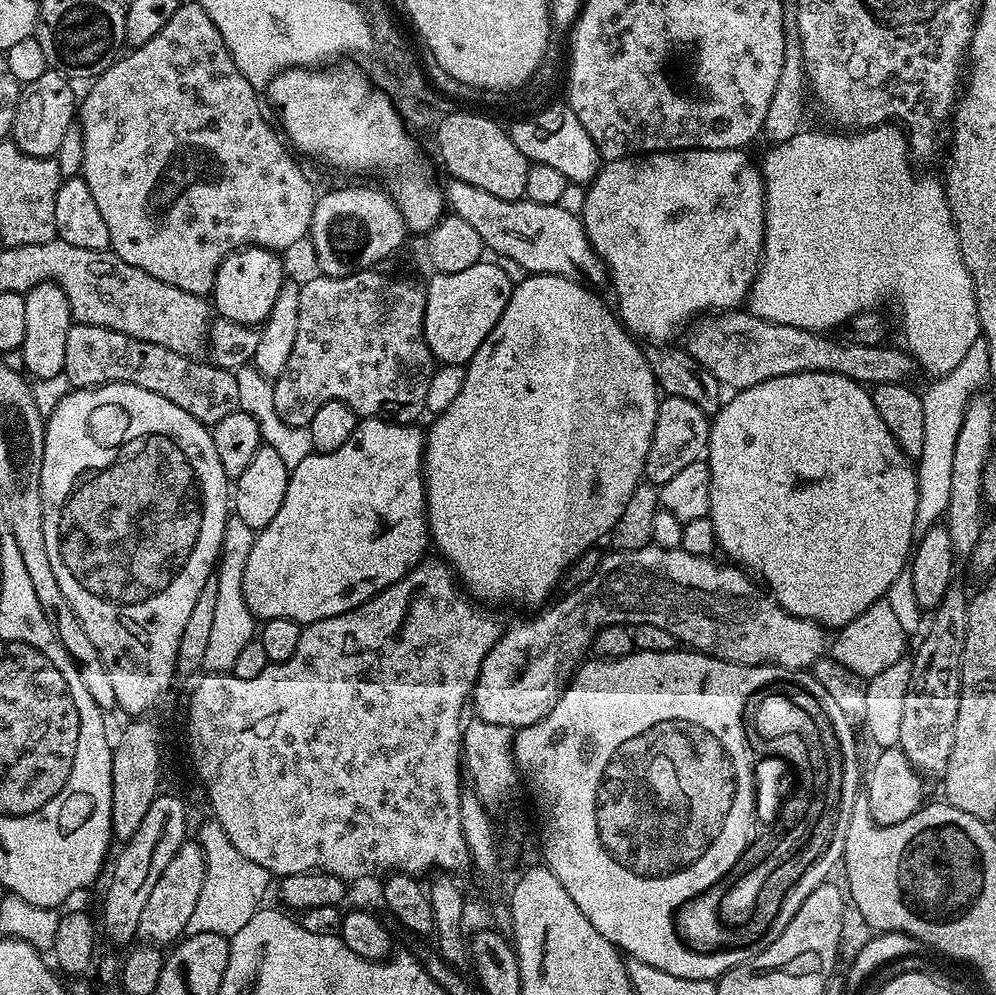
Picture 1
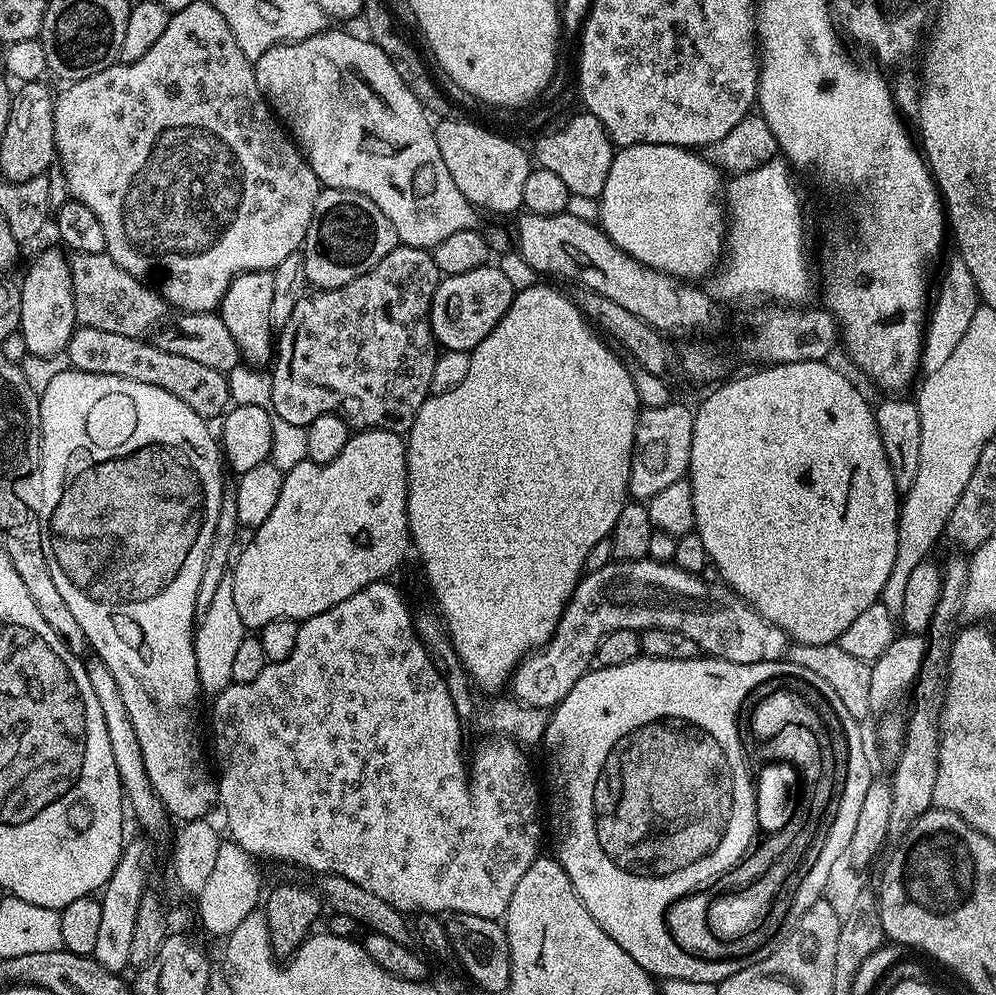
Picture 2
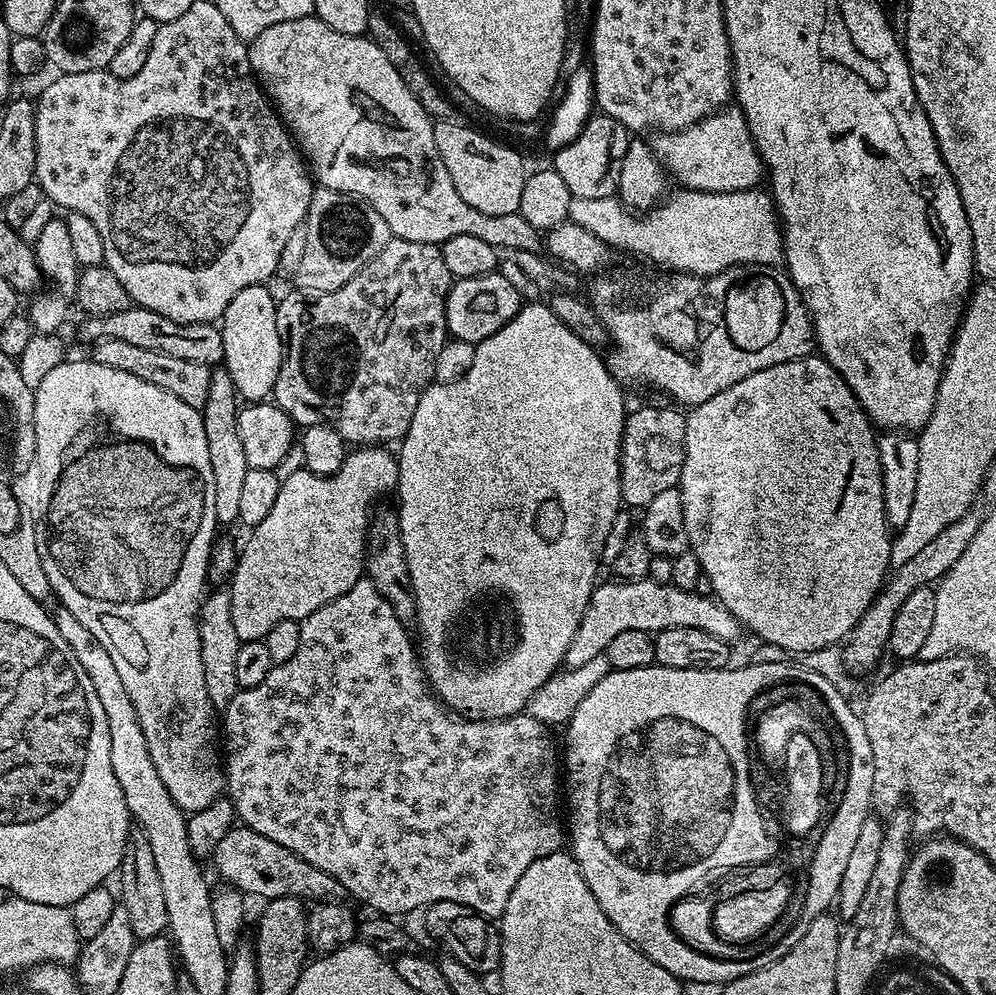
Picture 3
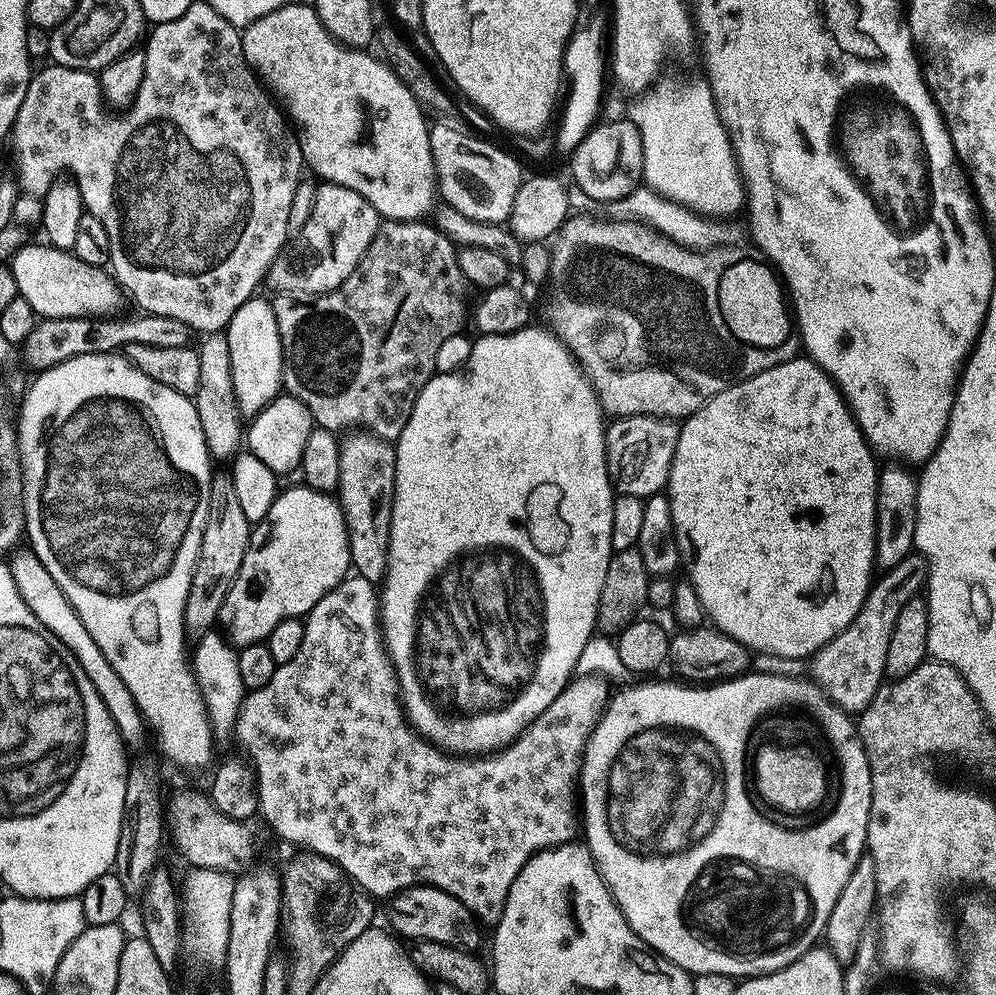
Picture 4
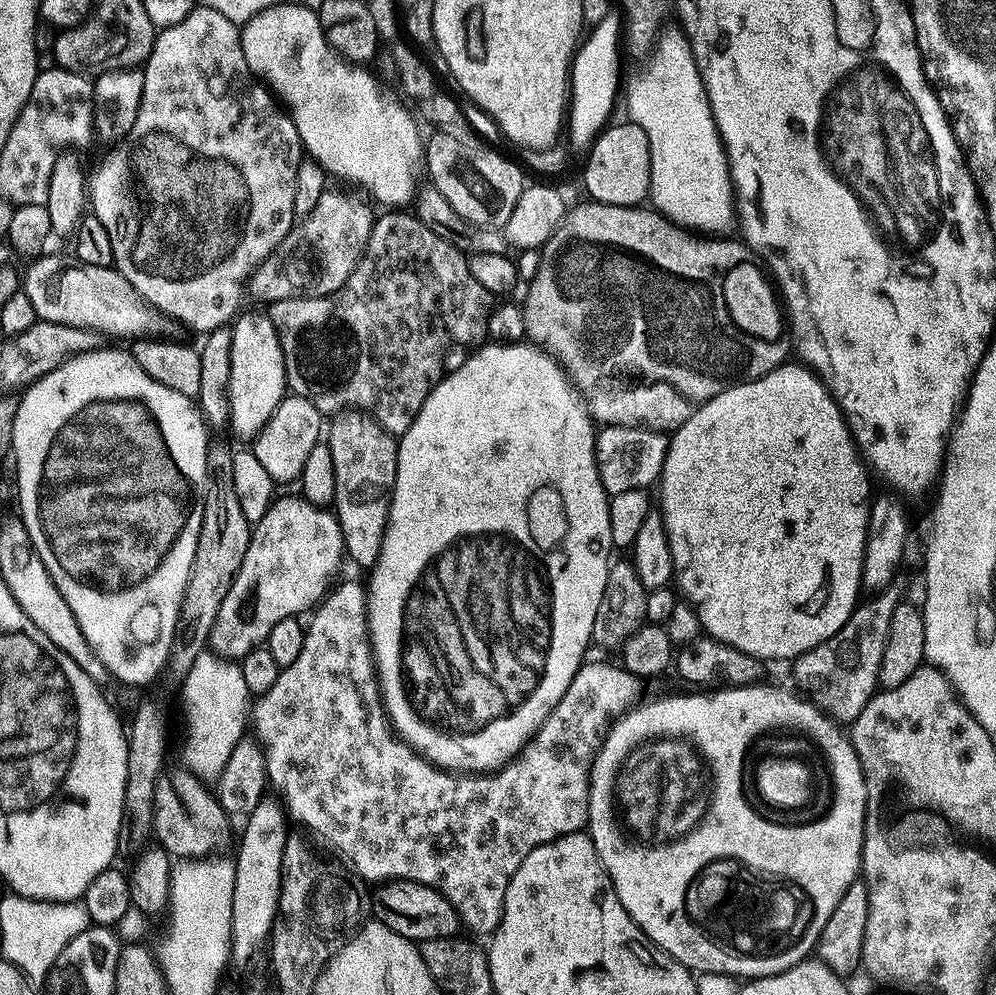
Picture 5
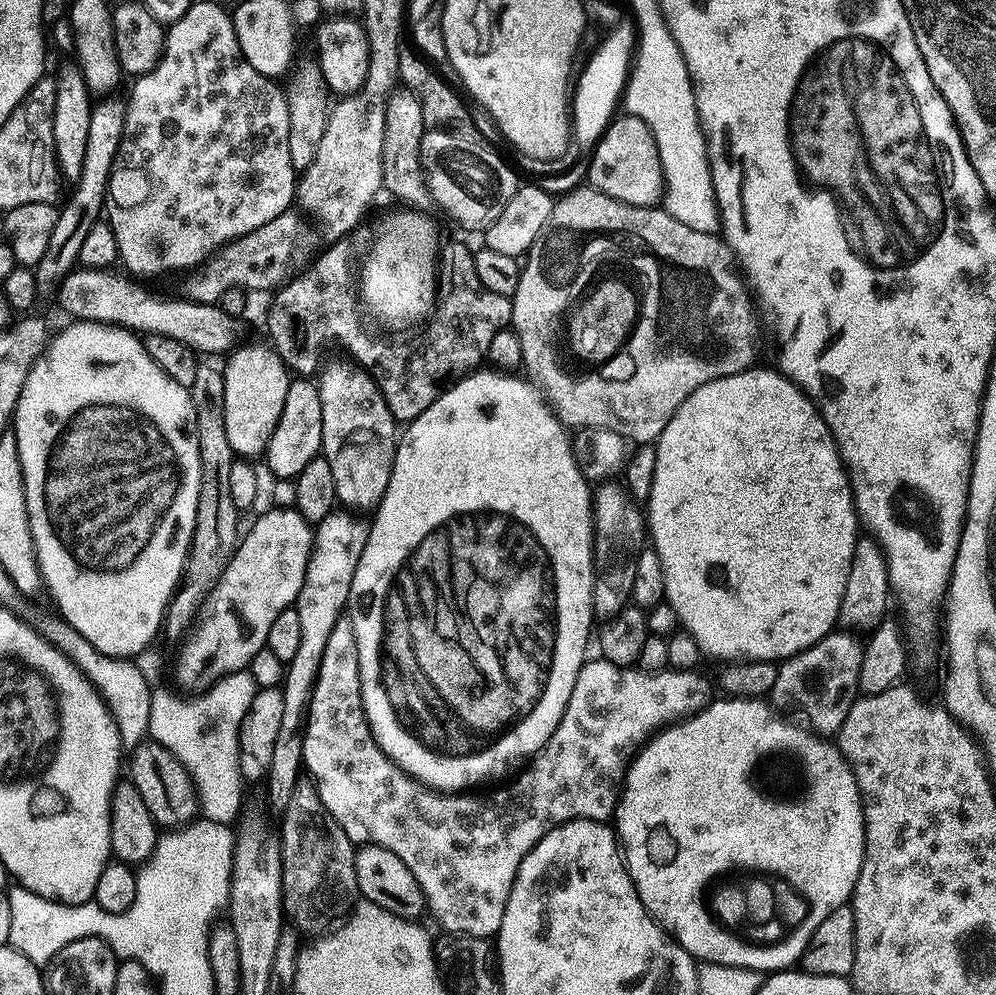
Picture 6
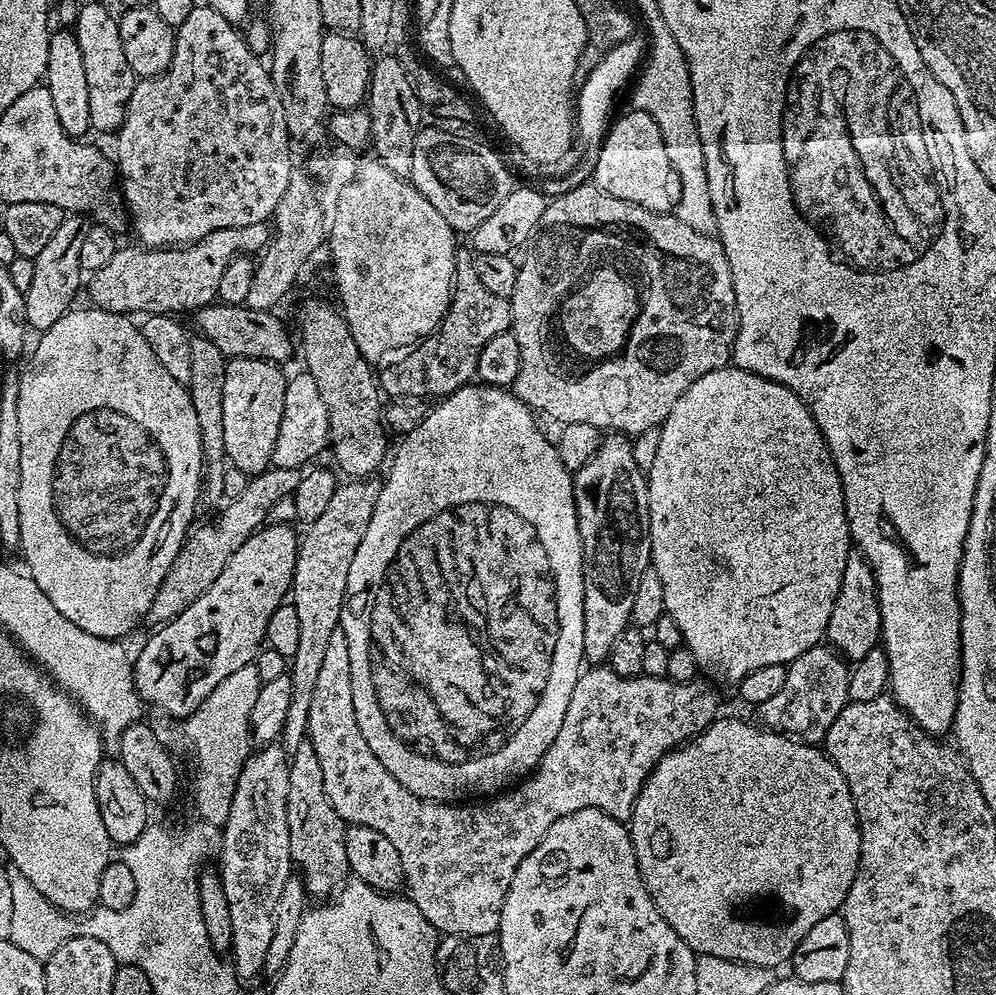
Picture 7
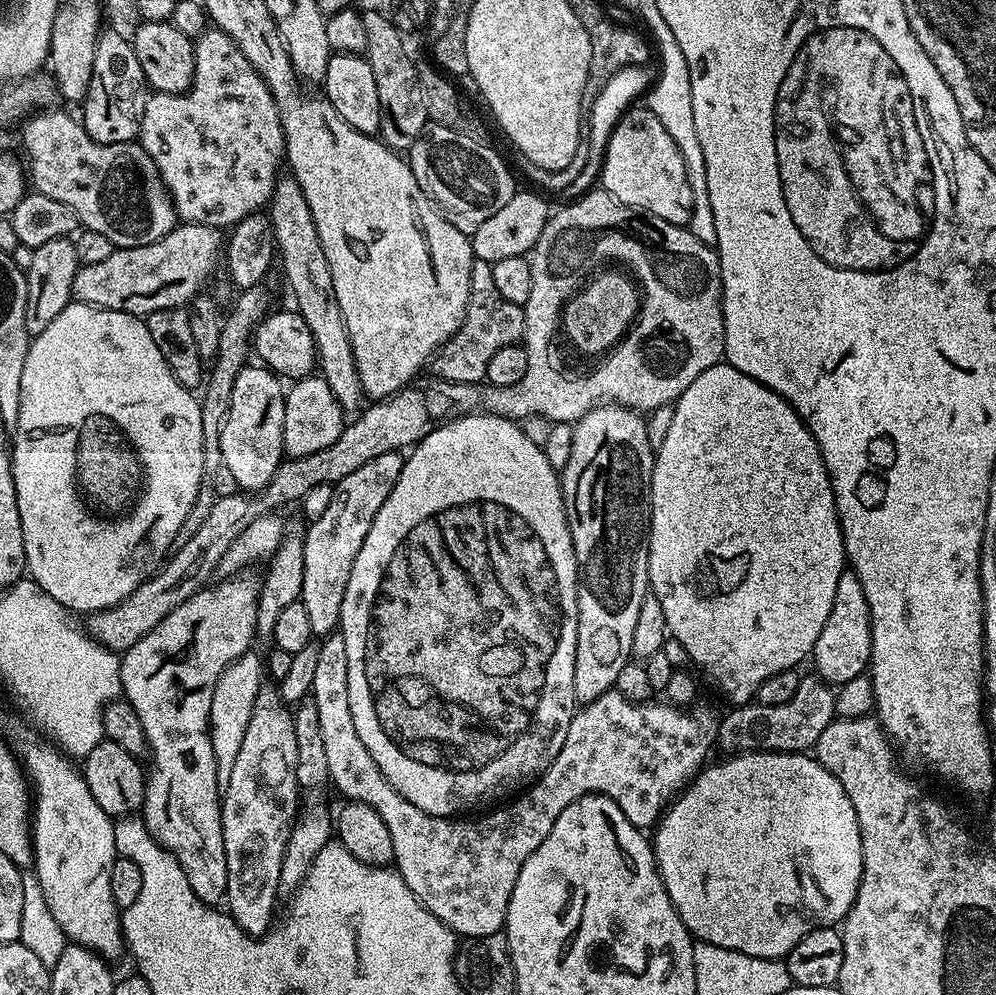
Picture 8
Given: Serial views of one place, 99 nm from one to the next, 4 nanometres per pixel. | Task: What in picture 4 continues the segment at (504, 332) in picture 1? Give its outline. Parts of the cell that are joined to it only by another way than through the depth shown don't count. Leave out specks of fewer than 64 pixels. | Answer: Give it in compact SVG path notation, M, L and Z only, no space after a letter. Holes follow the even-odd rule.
M529 326L520 328L517 332L510 334L498 334L497 336L481 335L480 340L472 344L472 349L468 352L468 361L464 368L457 372L444 372L432 376L430 382L418 394L414 402L414 410L402 430L399 440L395 441L396 450L396 489L394 490L394 502L392 503L392 521L390 522L390 550L388 551L388 575L385 577L380 598L380 618L382 621L382 631L384 643L388 650L388 656L392 659L392 665L396 667L396 680L400 683L400 695L406 711L409 723L425 739L430 739L437 747L442 747L454 754L482 754L495 751L506 744L512 743L524 729L554 702L561 690L568 686L573 677L578 662L578 654L582 654L582 646L597 631L597 612L599 610L600 595L606 577L606 570L613 555L610 546L610 526L612 525L612 501L614 499L614 489L612 478L608 474L608 455L606 454L606 442L604 433L606 431L606 413L600 407L600 398L592 389L592 383L577 364L568 347L556 337L547 327L535 328Z

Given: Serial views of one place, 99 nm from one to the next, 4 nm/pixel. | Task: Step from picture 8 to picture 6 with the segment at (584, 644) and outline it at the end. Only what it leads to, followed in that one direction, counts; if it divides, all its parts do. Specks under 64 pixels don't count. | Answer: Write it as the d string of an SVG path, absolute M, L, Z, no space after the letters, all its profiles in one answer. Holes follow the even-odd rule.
M604 482L594 492L594 527L596 542L593 545L596 581L592 587L592 606L597 613L614 614L632 595L634 566L646 538L646 516L638 512L625 492L616 482Z

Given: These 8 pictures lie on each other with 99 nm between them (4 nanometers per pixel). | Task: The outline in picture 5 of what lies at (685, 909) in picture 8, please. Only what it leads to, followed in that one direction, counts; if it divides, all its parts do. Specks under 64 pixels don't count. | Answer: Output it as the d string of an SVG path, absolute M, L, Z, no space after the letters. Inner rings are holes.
M749 683L747 688L725 686L713 691L711 694L700 694L704 696L668 696L665 700L656 700L653 704L644 706L642 704L633 710L629 710L609 727L604 743L601 744L600 750L596 755L596 761L592 764L592 775L588 783L588 822L586 831L598 850L598 858L608 872L609 878L612 879L614 890L633 922L663 952L670 954L679 964L692 969L693 973L696 974L713 972L714 974L722 974L733 978L741 978L740 976L744 976L743 978L755 978L757 976L773 976L794 967L795 964L800 963L815 949L818 938L822 934L822 926L826 926L826 918L830 918L830 914L834 914L834 906L838 906L838 902L842 902L842 894L846 894L846 890L851 884L857 883L858 877L862 872L866 782L862 774L862 766L858 762L856 752L852 749L851 739L846 735L845 729L837 724L836 721L831 720L824 712L818 710L813 713L812 723L810 723L806 731L806 762L812 760L812 768L816 772L814 776L818 778L816 780L818 784L836 784L837 786L835 808L832 808L828 819L821 821L820 824L813 824L812 827L808 828L776 828L772 824L764 824L760 820L760 808L748 801L748 795L756 798L762 793L762 790L758 790L758 786L752 786L752 780L760 780L760 784L762 784L768 775L768 768L764 768L764 764L767 761L760 760L760 776L756 776L756 768L752 768L752 764L756 764L756 760L752 760L752 756L756 756L756 748L752 746L750 738L752 736L756 740L770 738L770 732L776 726L776 722L780 722L782 712L786 708L792 708L792 706L802 706L802 698L795 691L792 691L793 693L787 692L784 688L771 688L768 684L760 683ZM744 768L748 768L748 772L744 772ZM740 780L748 780L747 790L740 784ZM712 856L744 856L744 860L751 861L751 864L760 864L760 868L772 868L772 872L784 872L784 876L792 876L792 885L799 890L793 890L788 896L786 912L778 912L778 914L770 914L770 916L754 916L754 932L744 932L742 906L718 904L718 902L708 910L708 920L710 920L708 930L697 932L694 928L688 928L688 920L684 920L684 912L680 912L680 900L684 900L684 884L688 884L688 876L692 876L692 872L696 872L696 868L700 868L700 864L704 864L704 860L712 860ZM800 888L804 892L800 892ZM770 958L776 958L776 960L770 960Z

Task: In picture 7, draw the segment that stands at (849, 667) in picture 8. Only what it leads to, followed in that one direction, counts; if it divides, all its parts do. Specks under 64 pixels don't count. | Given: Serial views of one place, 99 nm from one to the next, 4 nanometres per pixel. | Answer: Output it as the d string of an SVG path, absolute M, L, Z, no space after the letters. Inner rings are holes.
M854 550L846 558L846 570L842 570L842 586L838 586L838 598L834 598L834 610L830 610L830 622L826 640L845 660L855 662L866 658L870 650L881 643L882 614L878 600L876 575L864 553Z

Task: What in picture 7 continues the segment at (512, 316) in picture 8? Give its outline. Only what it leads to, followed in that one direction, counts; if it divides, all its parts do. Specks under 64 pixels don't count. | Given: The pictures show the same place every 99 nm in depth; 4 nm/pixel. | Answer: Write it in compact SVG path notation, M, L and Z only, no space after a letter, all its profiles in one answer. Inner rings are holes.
M460 250L456 253L452 300L439 328L424 337L407 354L396 358L401 360L393 359L389 368L379 369L378 383L385 397L423 401L424 396L443 398L459 388L465 388L476 380L478 354L482 354L486 342L511 329L512 301L498 298L498 294L486 290L486 285L478 278L476 256L468 252Z

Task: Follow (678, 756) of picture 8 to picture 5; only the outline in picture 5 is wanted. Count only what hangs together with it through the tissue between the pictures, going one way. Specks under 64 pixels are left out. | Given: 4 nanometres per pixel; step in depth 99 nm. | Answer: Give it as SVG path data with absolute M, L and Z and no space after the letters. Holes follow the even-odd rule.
M348 580L345 584L338 585L336 589L332 588L316 605L311 616L312 621L307 621L306 624L302 654L298 654L298 658L294 658L294 662L290 662L290 666L280 669L278 682L274 682L274 686L270 686L270 690L266 690L266 694L259 697L250 708L251 723L256 723L254 734L265 754L268 779L273 787L275 785L280 788L279 795L282 797L287 815L293 821L296 819L298 823L313 828L318 835L325 836L334 847L341 848L345 856L343 859L347 861L351 871L361 881L383 882L398 879L425 884L443 894L450 907L460 917L460 923L465 929L469 928L472 932L485 932L485 934L495 932L504 913L506 886L510 886L510 878L514 874L514 870L518 870L518 866L522 866L522 862L526 862L526 854L530 854L530 850L551 840L556 840L560 836L579 832L587 825L588 783L592 775L592 764L596 761L596 755L601 744L604 743L610 725L619 720L625 712L637 707L636 699L640 696L641 677L630 674L619 663L591 664L591 662L585 662L581 664L579 670L574 674L566 694L562 694L558 706L548 715L546 722L542 722L542 726L532 735L532 739L528 741L525 748L512 759L512 763L505 764L495 774L480 774L475 778L457 778L453 773L445 772L417 755L412 748L409 748L396 736L388 723L378 693L372 662L372 645L368 643L368 608L365 585L361 581L359 584L356 580ZM515 788L524 788L524 796L508 796Z

